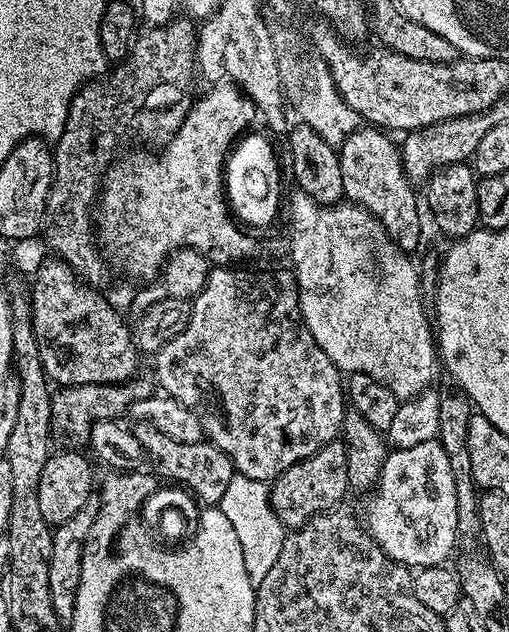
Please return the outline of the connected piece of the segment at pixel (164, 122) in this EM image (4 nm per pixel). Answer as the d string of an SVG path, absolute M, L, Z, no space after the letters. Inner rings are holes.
M176 17L165 27L148 26L143 30L136 34L135 44L131 46L130 53L124 57L122 63L114 64L110 68L106 78L102 81L85 83L79 88L69 105L61 137L53 143L55 172L49 197L45 201L41 239L47 242L47 247L51 250L48 252L54 258L61 260L62 263L68 263L76 275L88 285L99 285L107 275L108 260L97 242L92 208L96 206L103 177L117 158L117 152L120 150L119 142L126 135L136 135L143 142L140 144L166 145L185 121L193 102L191 90L195 87L195 75L197 79L196 24L190 18Z

